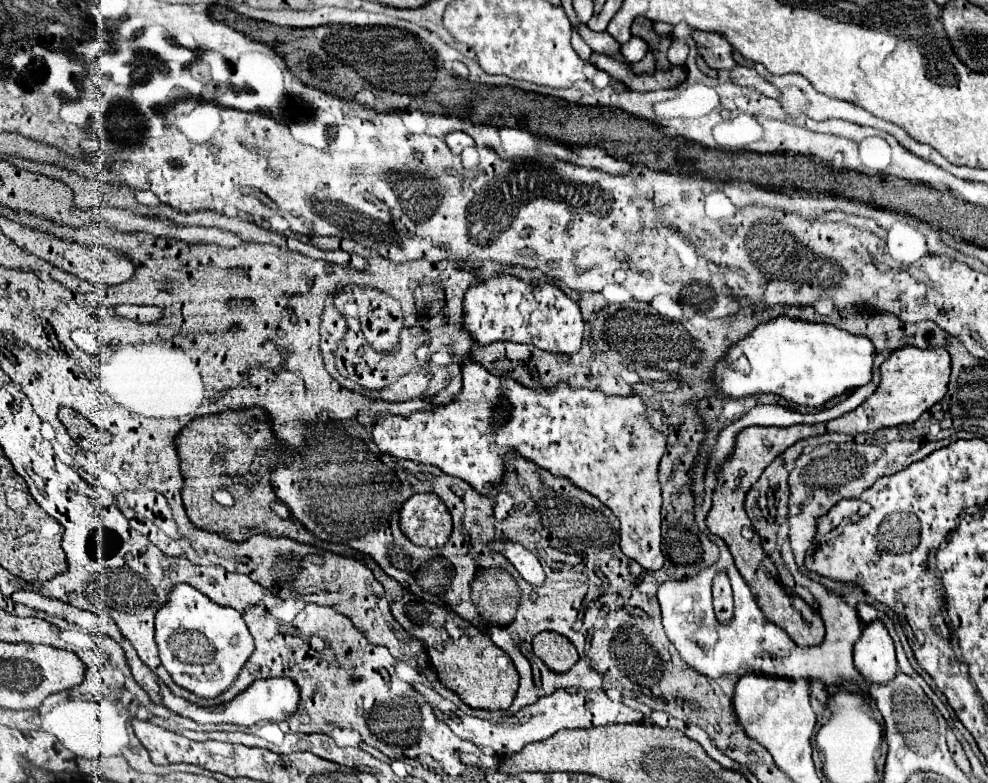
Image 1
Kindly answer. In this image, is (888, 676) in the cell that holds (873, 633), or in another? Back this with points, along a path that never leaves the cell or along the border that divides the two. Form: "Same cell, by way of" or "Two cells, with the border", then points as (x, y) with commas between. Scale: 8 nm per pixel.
Same cell, by way of (880, 662)

